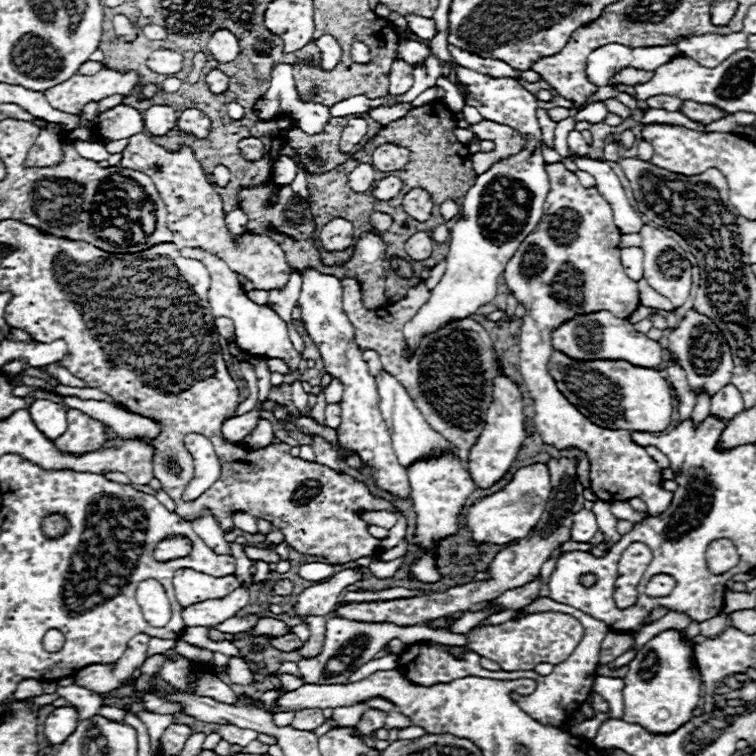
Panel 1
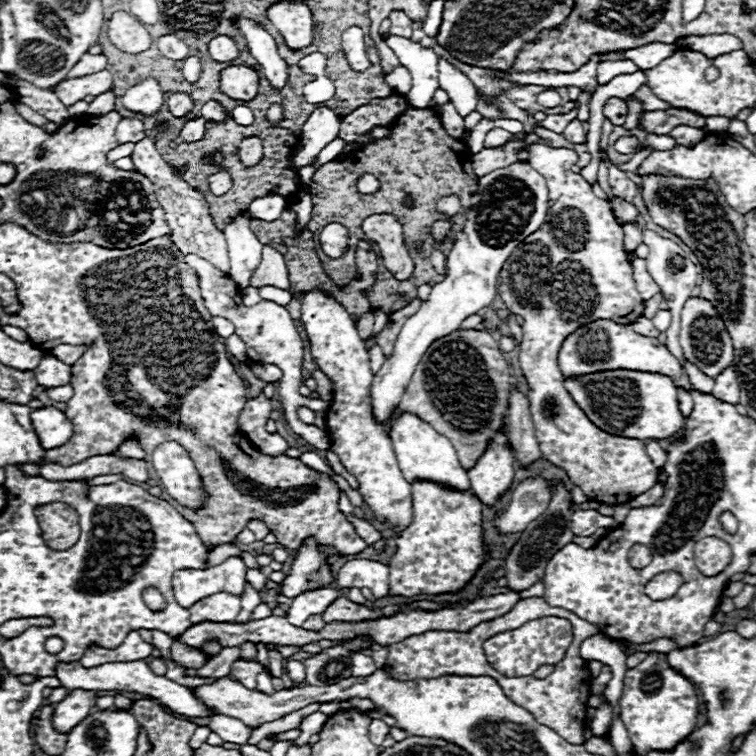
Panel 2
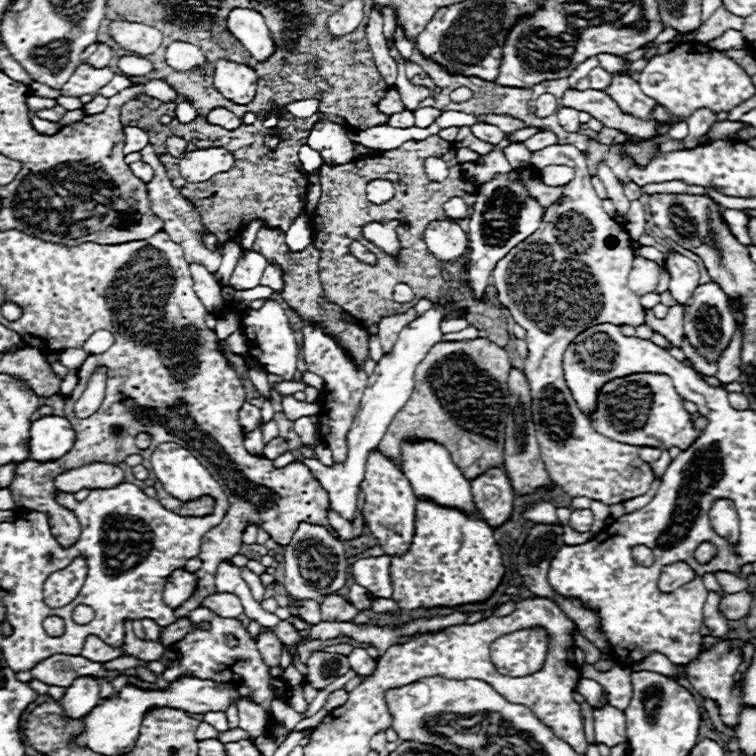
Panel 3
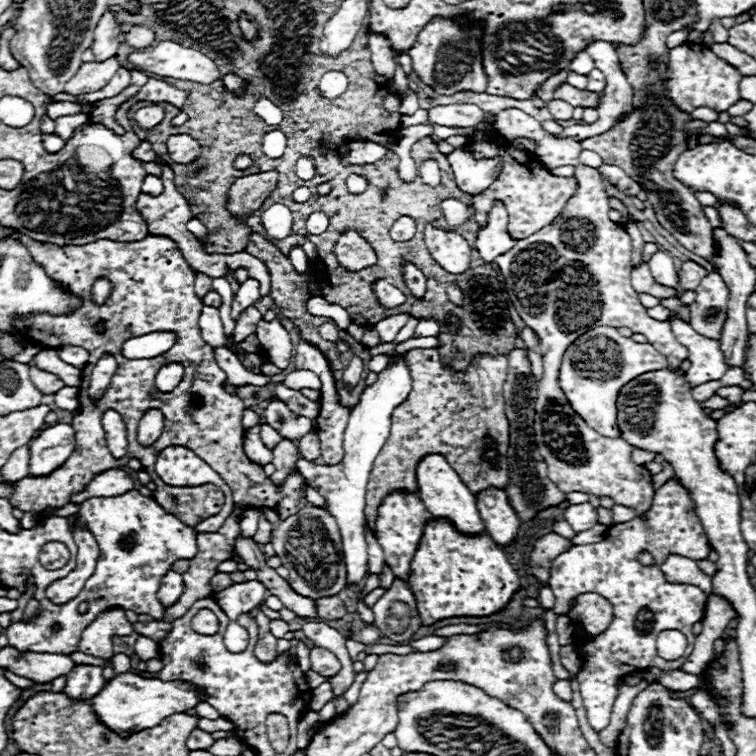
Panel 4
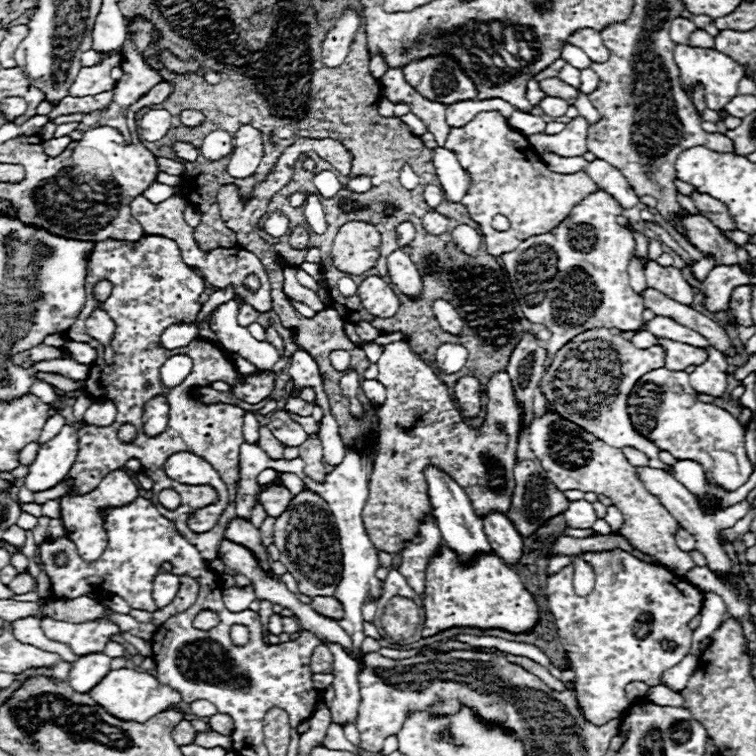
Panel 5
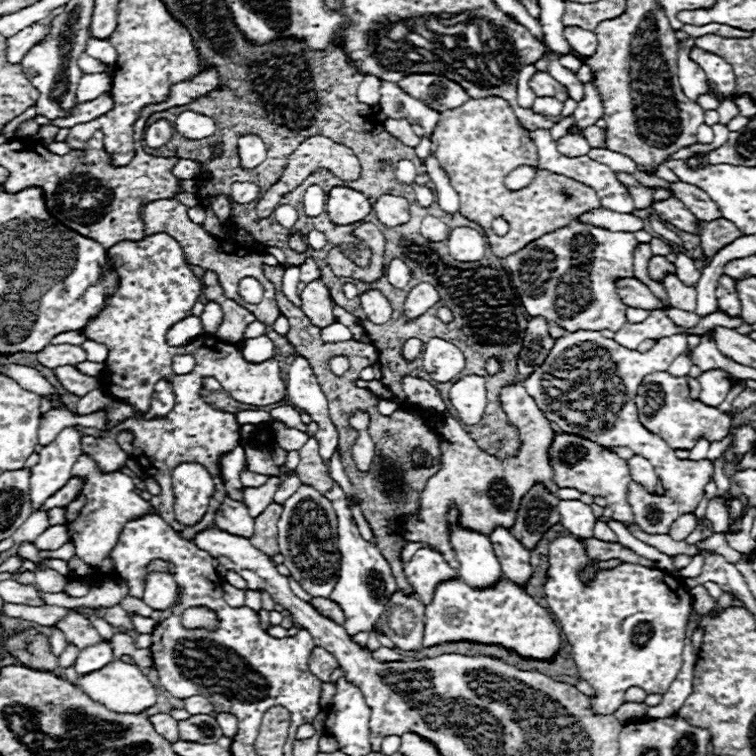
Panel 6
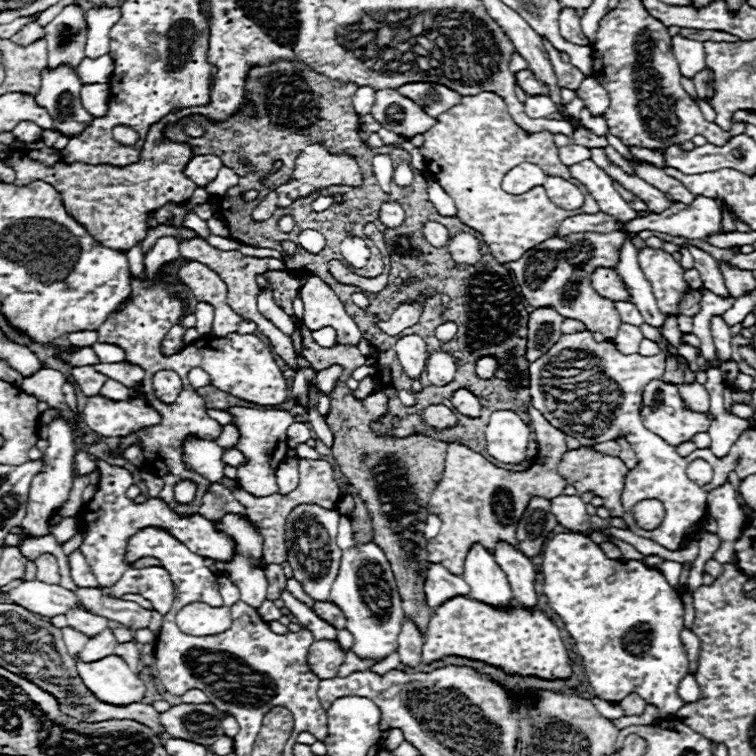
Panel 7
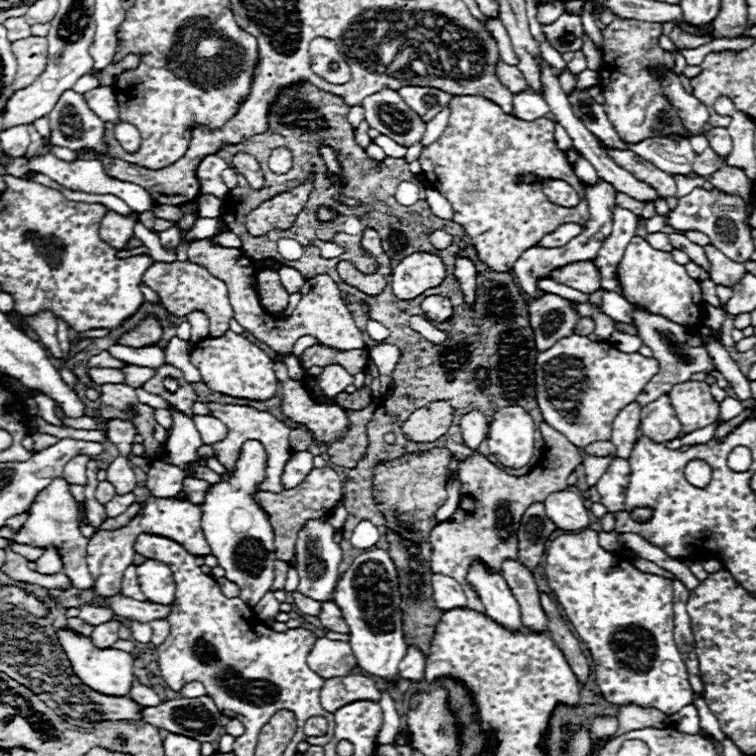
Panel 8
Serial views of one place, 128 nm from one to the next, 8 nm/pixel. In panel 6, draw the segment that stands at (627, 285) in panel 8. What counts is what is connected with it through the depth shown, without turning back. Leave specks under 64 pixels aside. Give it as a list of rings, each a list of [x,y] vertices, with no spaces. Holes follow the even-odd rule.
[[[654,256],[654,258],[650,260],[648,272],[650,272],[652,280],[662,280],[668,272],[676,272],[676,266],[670,264],[664,256]]]

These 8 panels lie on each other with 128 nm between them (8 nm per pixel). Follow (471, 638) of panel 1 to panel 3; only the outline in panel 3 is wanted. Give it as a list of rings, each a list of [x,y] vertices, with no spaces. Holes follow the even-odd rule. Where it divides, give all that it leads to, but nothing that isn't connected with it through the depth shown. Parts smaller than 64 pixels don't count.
[[[526,628],[506,634],[490,644],[490,660],[500,674],[528,676],[538,672],[548,656],[548,632]]]

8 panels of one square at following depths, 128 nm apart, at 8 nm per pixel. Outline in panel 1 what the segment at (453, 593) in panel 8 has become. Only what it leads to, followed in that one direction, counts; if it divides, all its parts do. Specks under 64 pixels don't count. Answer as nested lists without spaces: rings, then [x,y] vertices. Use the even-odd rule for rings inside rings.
[[[306,268],[302,272],[302,292],[298,306],[302,310],[302,322],[314,340],[314,344],[320,350],[324,370],[332,376],[338,376],[344,384],[344,394],[340,400],[342,406],[342,424],[338,426],[338,440],[340,444],[348,446],[354,452],[360,452],[360,456],[372,466],[372,470],[362,470],[364,476],[374,478],[374,482],[390,490],[402,498],[410,494],[410,484],[404,466],[398,462],[390,432],[382,420],[380,408],[378,408],[378,390],[374,376],[370,376],[366,362],[362,360],[362,350],[354,342],[354,328],[348,322],[344,310],[342,310],[342,286],[336,276],[316,272],[314,268]]]

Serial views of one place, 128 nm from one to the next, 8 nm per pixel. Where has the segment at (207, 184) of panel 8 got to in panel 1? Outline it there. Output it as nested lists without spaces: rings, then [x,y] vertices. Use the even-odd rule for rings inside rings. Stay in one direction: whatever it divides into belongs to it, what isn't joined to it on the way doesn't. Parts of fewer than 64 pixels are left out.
[[[118,104],[98,116],[96,128],[98,128],[100,136],[104,136],[108,140],[120,140],[120,138],[128,138],[136,132],[142,132],[144,122],[142,122],[142,114],[136,108],[132,108],[128,104]]]

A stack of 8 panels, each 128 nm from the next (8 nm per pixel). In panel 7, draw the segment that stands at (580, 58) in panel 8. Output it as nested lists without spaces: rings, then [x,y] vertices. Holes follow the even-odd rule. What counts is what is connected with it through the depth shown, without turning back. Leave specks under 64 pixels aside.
[[[542,38],[542,42],[546,44],[544,48],[548,50],[548,54],[550,54],[550,62],[552,62],[552,70],[554,70],[554,74],[556,74],[556,80],[558,80],[558,84],[560,84],[560,88],[570,88],[570,90],[578,90],[578,86],[580,86],[580,82],[586,78],[578,68],[574,68],[572,64],[566,64],[566,62],[562,62],[562,60],[558,60],[558,50],[554,50],[554,46],[546,40],[546,38]]]

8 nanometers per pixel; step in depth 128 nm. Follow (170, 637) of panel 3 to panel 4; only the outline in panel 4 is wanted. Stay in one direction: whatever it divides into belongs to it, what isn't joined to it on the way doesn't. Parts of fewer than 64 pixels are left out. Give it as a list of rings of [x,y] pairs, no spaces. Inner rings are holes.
[[[154,620],[150,624],[140,624],[140,622],[134,624],[134,632],[142,634],[142,636],[148,636],[148,638],[152,638],[156,642],[162,642],[168,636],[170,630],[172,630],[172,624],[170,622],[156,622]]]

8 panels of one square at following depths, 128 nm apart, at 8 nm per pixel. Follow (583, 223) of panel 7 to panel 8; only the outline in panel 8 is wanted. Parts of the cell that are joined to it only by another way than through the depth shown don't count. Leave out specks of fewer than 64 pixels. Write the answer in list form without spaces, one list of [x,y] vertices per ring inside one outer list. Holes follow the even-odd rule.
[[[574,222],[560,224],[560,228],[556,228],[554,232],[550,232],[548,236],[544,236],[544,238],[540,240],[540,246],[552,248],[552,246],[566,244],[568,240],[572,240],[574,236],[578,236],[578,234],[580,234],[584,228],[586,228],[586,224],[574,224]]]

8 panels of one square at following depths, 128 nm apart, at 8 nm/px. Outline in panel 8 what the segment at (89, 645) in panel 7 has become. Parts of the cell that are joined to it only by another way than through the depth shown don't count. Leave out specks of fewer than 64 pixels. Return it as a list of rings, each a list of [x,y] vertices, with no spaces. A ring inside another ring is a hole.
[[[110,620],[110,622],[96,626],[94,632],[90,634],[92,644],[96,648],[112,648],[114,642],[118,640],[118,628],[120,628],[120,622],[116,622],[116,620]]]

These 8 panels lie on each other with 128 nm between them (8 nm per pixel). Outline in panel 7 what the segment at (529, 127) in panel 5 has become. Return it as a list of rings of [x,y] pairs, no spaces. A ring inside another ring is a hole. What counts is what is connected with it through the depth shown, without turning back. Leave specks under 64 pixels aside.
[[[592,160],[572,164],[568,166],[568,170],[576,180],[580,180],[588,188],[588,192],[594,196],[602,212],[612,212],[614,216],[618,216],[620,222],[632,220],[632,216],[638,216],[638,212],[632,210],[628,202],[616,192],[612,178],[602,168],[592,164]]]

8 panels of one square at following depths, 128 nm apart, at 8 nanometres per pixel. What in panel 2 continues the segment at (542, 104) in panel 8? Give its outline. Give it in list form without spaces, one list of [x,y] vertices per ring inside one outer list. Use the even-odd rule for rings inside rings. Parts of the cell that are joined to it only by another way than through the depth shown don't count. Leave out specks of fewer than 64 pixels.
[[[572,120],[572,122],[566,126],[564,136],[566,136],[566,140],[572,142],[572,144],[584,144],[584,142],[586,142],[586,132],[584,132],[580,120]]]

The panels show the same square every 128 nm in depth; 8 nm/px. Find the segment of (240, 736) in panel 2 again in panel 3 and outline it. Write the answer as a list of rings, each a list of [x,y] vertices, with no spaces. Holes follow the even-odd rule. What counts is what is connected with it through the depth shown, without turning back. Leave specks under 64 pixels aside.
[[[208,712],[208,714],[204,714],[203,721],[212,724],[218,732],[226,732],[226,730],[230,730],[230,726],[228,726],[228,718],[226,718],[224,712]]]

